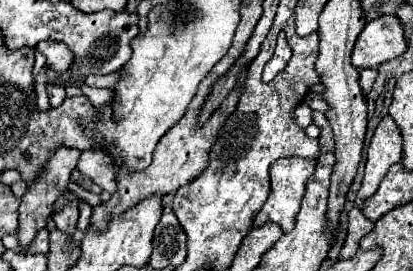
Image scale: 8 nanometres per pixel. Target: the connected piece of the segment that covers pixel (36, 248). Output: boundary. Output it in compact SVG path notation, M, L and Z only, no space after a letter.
M43 228L39 236L35 236L33 248L29 248L29 254L47 254L49 252L49 230Z

